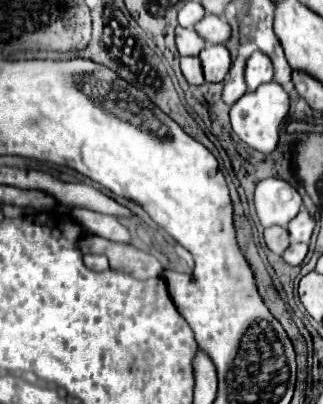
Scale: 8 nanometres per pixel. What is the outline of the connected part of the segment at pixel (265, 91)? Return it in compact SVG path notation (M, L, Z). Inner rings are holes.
M270 81L270 83L260 85L256 91L248 91L244 97L240 97L230 109L230 121L232 121L234 133L248 147L262 151L262 153L272 153L276 149L276 143L278 143L280 125L282 125L284 117L288 115L288 111L290 111L288 93L282 89L280 83Z

